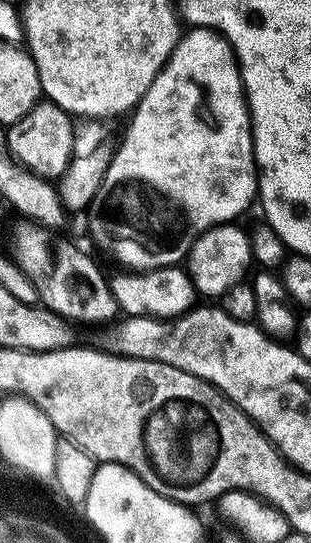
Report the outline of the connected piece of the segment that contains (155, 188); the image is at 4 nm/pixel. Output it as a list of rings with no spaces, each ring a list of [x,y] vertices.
[[[188,28],[176,40],[171,57],[163,64],[157,79],[153,79],[149,91],[143,93],[143,98],[136,104],[130,117],[131,122],[127,125],[127,134],[124,135],[119,149],[117,145],[111,154],[111,162],[105,171],[105,179],[101,179],[101,187],[91,201],[89,214],[91,213],[100,235],[105,240],[120,241],[123,244],[119,253],[135,264],[132,266],[142,267],[144,270],[175,267],[191,252],[191,244],[202,233],[209,231],[215,225],[225,225],[239,219],[235,217],[241,216],[250,207],[251,201],[253,205],[257,197],[259,175],[255,167],[255,140],[251,137],[251,114],[247,112],[247,95],[243,92],[243,76],[239,73],[239,62],[235,60],[235,51],[223,34],[215,32],[214,29]]]

